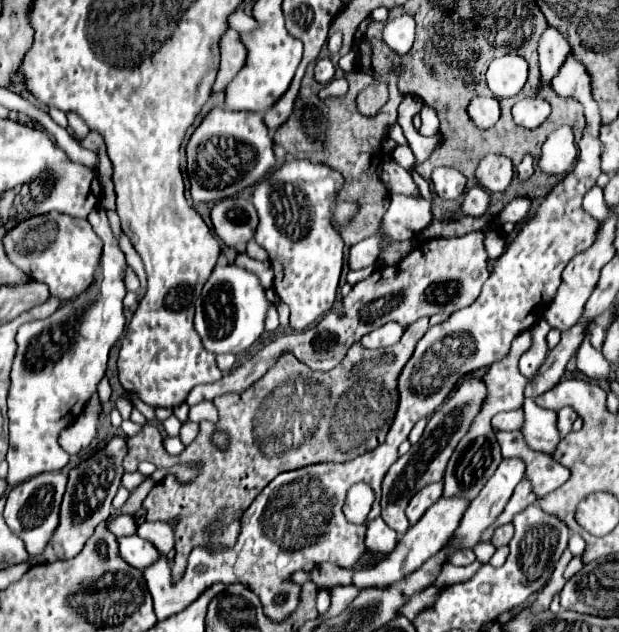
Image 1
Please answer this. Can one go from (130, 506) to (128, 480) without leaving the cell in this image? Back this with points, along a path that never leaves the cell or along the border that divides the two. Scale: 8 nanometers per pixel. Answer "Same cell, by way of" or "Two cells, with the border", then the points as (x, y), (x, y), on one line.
Two cells, with the border (130, 494), (145, 481), (146, 476)

